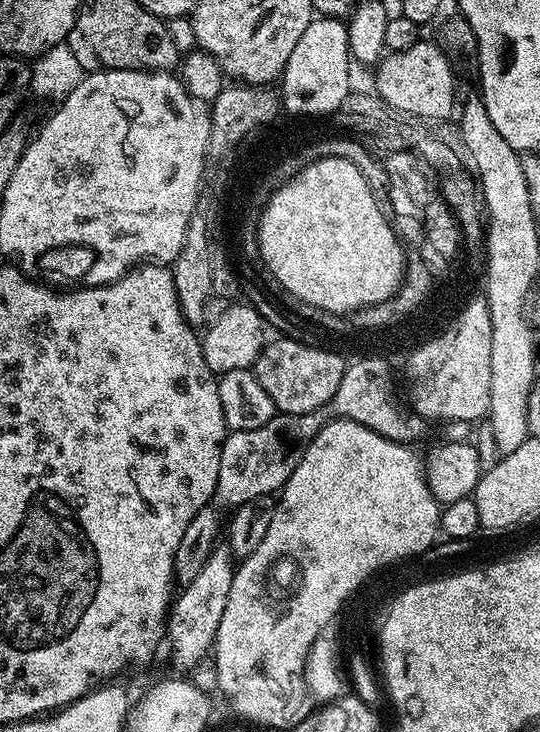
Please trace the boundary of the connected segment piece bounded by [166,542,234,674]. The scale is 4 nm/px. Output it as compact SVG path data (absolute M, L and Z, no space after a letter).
M221 542L210 554L206 566L202 566L202 571L194 577L194 582L183 585L184 593L173 599L166 636L170 644L172 640L172 664L180 671L177 673L191 673L201 661L209 659L215 649L218 626L222 626L222 614L226 611L226 598L230 598L233 571L232 549Z

